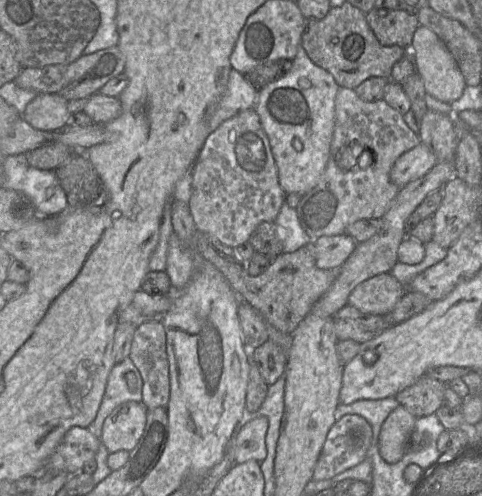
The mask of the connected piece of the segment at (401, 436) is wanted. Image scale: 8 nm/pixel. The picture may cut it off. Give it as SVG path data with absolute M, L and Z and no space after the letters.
M402 405L388 415L379 434L379 453L386 462L393 464L402 459L410 445L416 419Z

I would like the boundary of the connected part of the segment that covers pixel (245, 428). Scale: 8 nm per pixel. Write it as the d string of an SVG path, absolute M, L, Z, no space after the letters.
M260 414L248 416L234 436L234 464L249 460L262 462L267 456L268 419Z

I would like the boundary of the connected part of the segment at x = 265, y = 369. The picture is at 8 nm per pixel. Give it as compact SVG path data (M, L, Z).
M271 340L251 349L249 358L258 367L268 386L274 384L285 373L287 354Z

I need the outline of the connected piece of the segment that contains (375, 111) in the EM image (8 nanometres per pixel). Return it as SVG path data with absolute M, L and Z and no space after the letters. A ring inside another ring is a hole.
M339 87L335 97L334 132L325 171L318 184L301 197L296 207L303 230L315 240L321 236L346 234L348 226L362 219L382 218L401 189L390 179L392 166L399 156L420 143L419 135L407 126L403 115L383 99L365 101L354 89ZM354 144L370 151L372 162L365 168L360 167L358 162L352 169L342 170L337 158L343 148Z

